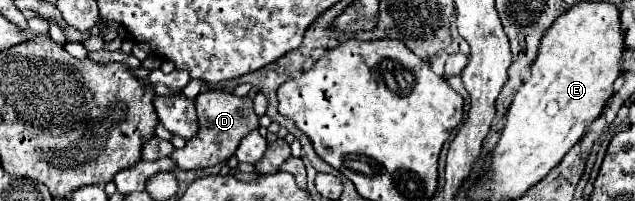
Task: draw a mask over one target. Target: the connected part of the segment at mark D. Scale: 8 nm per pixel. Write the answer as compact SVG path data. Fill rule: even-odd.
M206 90L200 92L194 98L196 112L198 112L198 124L200 130L196 136L186 140L186 146L180 150L174 150L170 158L180 170L192 170L192 168L208 168L226 162L238 148L242 136L258 128L258 116L252 110L252 102L248 98L238 98L234 94L222 92L222 90Z

